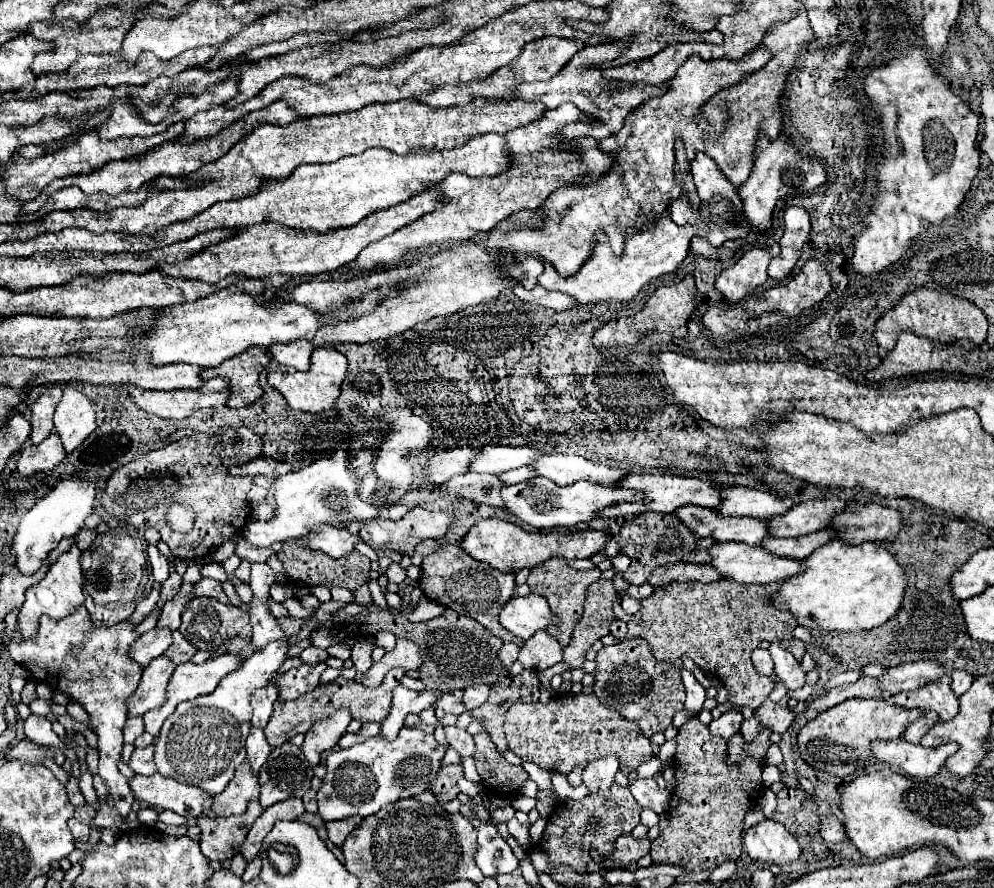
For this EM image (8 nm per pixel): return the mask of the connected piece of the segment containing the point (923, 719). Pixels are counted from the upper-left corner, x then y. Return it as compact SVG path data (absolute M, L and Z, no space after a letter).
M924 712L918 720L914 720L914 722L910 722L908 726L906 726L906 730L904 730L904 738L910 742L910 744L918 744L920 742L920 738L934 726L938 722L938 716L936 716L936 712Z

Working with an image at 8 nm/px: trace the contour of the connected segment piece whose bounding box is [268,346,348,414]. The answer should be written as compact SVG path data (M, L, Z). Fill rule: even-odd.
M322 346L312 352L312 362L308 372L270 372L268 382L286 398L290 408L316 414L336 408L336 398L340 396L340 384L346 378L346 368L348 362L344 354L340 354L330 346Z

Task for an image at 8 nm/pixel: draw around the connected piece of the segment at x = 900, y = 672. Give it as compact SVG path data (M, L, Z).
M906 662L894 668L888 668L880 680L880 690L884 692L884 698L898 694L902 690L916 690L918 686L936 680L946 672L944 666L932 664L932 662Z

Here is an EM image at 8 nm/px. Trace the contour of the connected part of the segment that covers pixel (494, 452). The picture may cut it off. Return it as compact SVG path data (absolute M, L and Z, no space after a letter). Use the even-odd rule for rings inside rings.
M488 444L482 448L482 452L470 462L468 470L478 472L478 474L500 474L506 470L522 468L532 464L532 460L542 454L532 446L498 446L498 444Z

